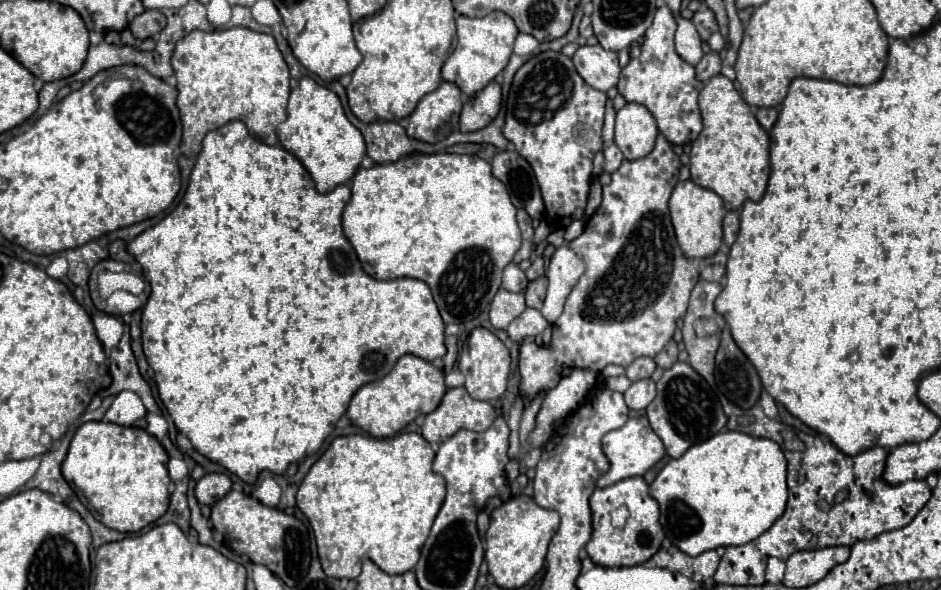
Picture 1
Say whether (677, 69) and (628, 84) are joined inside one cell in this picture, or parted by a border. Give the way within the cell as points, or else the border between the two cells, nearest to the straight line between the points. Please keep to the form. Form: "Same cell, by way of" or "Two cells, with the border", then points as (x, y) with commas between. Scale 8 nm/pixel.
Same cell, by way of (677, 70), (654, 81), (646, 88)

